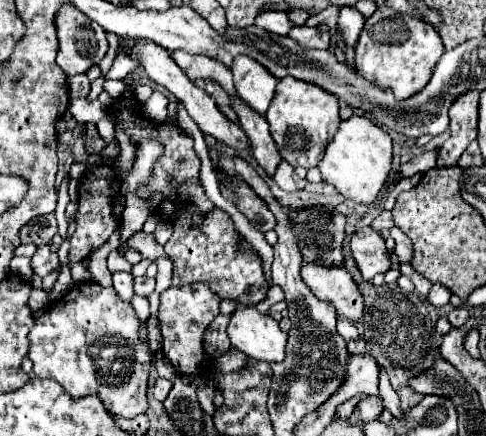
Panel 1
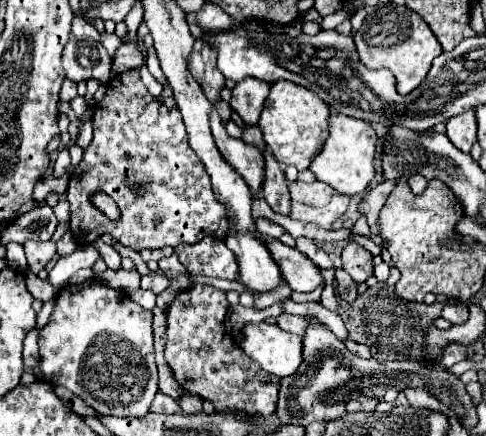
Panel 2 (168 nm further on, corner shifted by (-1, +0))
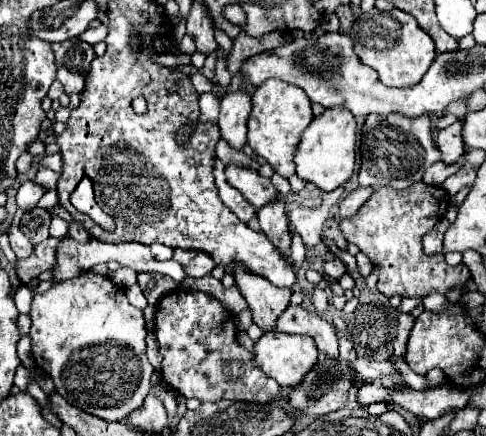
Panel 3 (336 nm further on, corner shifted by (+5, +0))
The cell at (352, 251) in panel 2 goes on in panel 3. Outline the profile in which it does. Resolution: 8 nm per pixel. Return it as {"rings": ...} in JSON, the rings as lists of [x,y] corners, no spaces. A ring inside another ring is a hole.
{"rings":[[[329,259],[329,261],[325,261],[325,265],[323,265],[323,273],[327,275],[327,277],[331,277],[331,279],[339,279],[343,273],[345,273],[345,263],[341,261],[341,259]]]}

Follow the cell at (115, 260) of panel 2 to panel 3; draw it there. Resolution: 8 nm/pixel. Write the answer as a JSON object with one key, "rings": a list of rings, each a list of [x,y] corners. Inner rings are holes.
{"rings":[[[71,221],[69,223],[69,233],[67,235],[73,237],[75,241],[79,241],[79,243],[87,243],[89,241],[89,235],[87,235],[87,231],[83,229],[83,225],[79,221]]]}

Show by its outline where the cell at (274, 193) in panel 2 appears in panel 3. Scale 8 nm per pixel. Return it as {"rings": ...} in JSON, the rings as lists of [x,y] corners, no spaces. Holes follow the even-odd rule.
{"rings":[[[281,199],[275,203],[269,203],[257,213],[257,217],[259,217],[259,225],[265,237],[285,255],[285,259],[289,259],[291,257],[291,251],[289,251],[291,231],[285,217],[285,203]]]}

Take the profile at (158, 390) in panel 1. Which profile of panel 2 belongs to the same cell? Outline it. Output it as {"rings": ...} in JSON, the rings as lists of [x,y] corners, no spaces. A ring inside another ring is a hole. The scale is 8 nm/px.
{"rings":[[[157,391],[155,401],[151,403],[151,411],[153,413],[179,413],[179,405],[173,397],[165,395],[163,391]]]}

